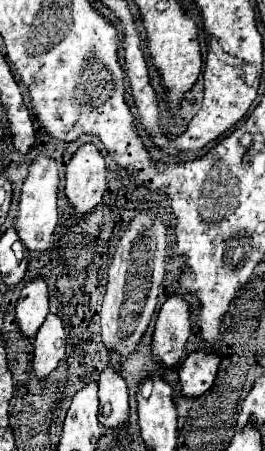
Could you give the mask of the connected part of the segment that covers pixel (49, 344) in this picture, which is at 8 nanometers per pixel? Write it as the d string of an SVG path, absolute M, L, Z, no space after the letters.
M48 315L44 325L40 327L34 339L34 373L36 377L48 377L56 367L58 361L64 357L66 349L66 333L58 315Z

